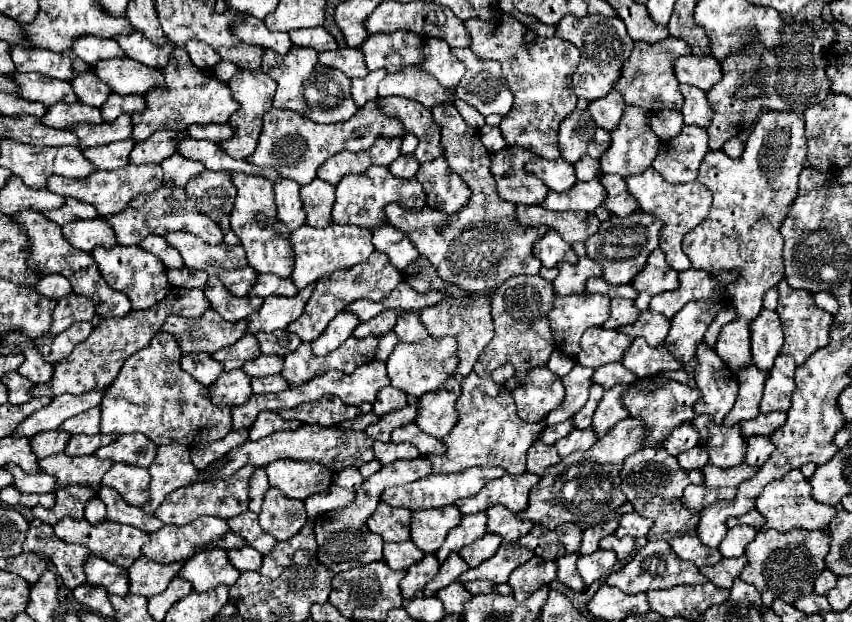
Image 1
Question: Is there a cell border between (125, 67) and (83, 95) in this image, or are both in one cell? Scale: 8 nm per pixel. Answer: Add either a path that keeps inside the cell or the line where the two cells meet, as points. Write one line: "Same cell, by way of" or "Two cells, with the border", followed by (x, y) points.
Two cells, with the border (89, 70), (95, 76), (97, 76), (97, 78), (101, 80), (103, 84), (107, 84), (107, 86), (111, 89), (112, 93)

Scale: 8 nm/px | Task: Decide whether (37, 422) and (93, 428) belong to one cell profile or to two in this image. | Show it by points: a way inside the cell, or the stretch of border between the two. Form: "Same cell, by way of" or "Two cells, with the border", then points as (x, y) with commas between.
Two cells, with the border (59, 429), (61, 427), (61, 424), (65, 420), (68, 420), (73, 416), (81, 415), (81, 412), (86, 412), (91, 408), (99, 407)

